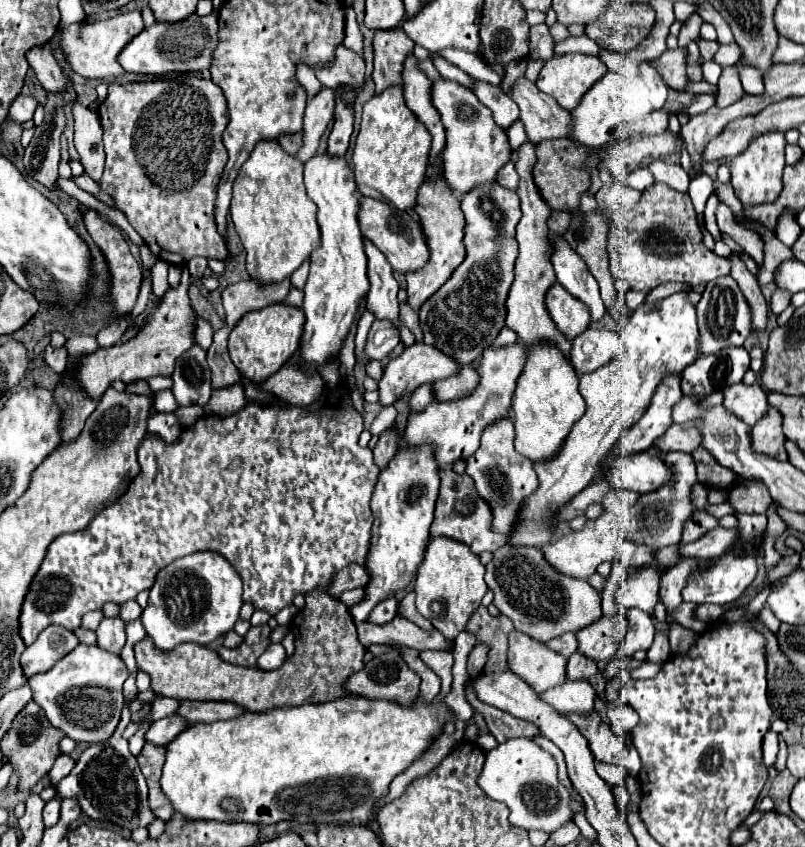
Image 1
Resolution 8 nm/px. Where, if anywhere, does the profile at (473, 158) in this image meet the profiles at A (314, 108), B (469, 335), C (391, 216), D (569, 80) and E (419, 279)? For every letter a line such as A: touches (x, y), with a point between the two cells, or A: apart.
A: apart
B: touches (475, 186)
C: apart
D: apart
E: touches (448, 185)

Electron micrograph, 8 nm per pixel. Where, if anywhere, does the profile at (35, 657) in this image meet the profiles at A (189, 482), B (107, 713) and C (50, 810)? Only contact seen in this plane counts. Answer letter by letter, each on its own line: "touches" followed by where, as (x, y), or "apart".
A: touches (48, 626)
B: touches (54, 664)
C: apart

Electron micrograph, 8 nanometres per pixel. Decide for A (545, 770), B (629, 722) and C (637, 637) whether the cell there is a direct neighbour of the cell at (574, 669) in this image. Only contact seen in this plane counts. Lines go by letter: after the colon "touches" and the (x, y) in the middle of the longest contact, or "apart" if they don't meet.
A: apart
B: apart
C: apart

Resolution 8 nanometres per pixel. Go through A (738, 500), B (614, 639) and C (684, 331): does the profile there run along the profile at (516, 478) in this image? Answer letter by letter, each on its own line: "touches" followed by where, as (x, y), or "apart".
A: apart
B: apart
C: touches (526, 499)

